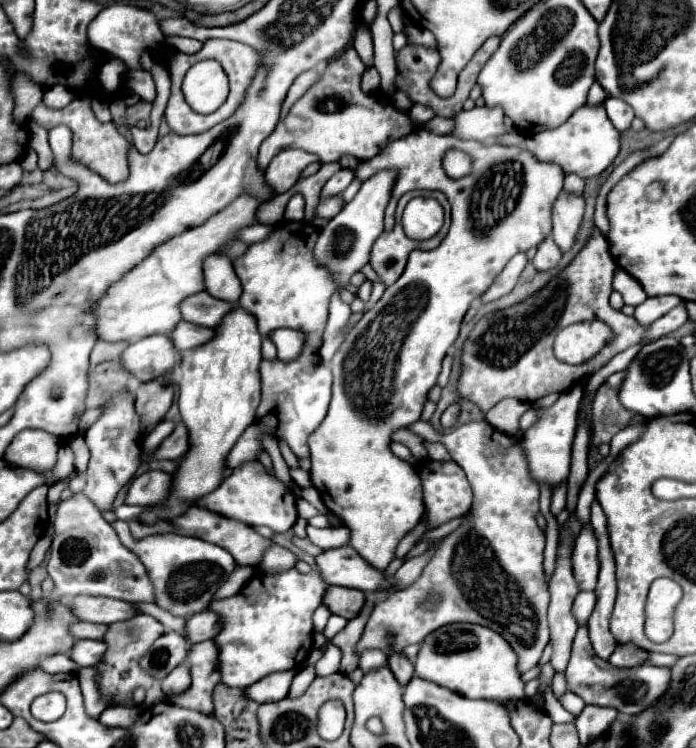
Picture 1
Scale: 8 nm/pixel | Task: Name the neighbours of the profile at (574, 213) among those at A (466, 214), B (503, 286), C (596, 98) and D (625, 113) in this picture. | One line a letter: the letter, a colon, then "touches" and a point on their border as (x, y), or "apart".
A: touches (551, 210)
B: apart
C: apart
D: apart

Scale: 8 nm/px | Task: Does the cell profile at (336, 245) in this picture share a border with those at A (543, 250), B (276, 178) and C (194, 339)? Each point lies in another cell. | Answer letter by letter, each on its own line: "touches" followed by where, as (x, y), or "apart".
A: apart
B: apart
C: apart

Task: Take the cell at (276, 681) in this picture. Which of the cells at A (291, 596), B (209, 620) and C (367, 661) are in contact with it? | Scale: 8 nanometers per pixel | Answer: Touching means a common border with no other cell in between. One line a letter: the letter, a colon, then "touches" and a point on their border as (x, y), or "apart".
A: touches (269, 674)
B: apart
C: apart

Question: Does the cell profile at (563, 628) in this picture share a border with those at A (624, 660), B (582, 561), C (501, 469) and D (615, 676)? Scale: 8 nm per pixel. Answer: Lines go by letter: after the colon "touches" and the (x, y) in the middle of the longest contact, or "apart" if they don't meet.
A: apart
B: touches (571, 566)
C: touches (547, 610)
D: touches (571, 650)

